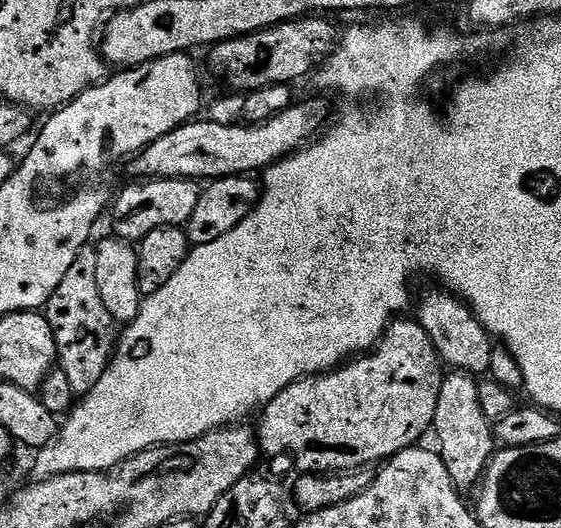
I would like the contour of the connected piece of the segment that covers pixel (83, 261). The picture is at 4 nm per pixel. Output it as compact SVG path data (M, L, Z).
M86 248L79 252L75 264L63 276L63 284L52 296L51 304L44 307L53 335L57 341L59 368L71 380L74 395L84 396L99 384L99 376L109 366L113 351L119 341L119 326L114 322L111 312L103 308L103 296L99 296L99 284L95 280L97 251Z

